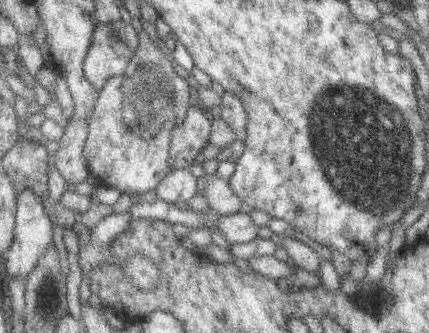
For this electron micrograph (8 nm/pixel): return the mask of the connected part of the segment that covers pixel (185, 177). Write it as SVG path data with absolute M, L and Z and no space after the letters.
M186 168L175 170L159 181L155 192L156 197L166 203L184 206L190 197L196 195L197 179Z

